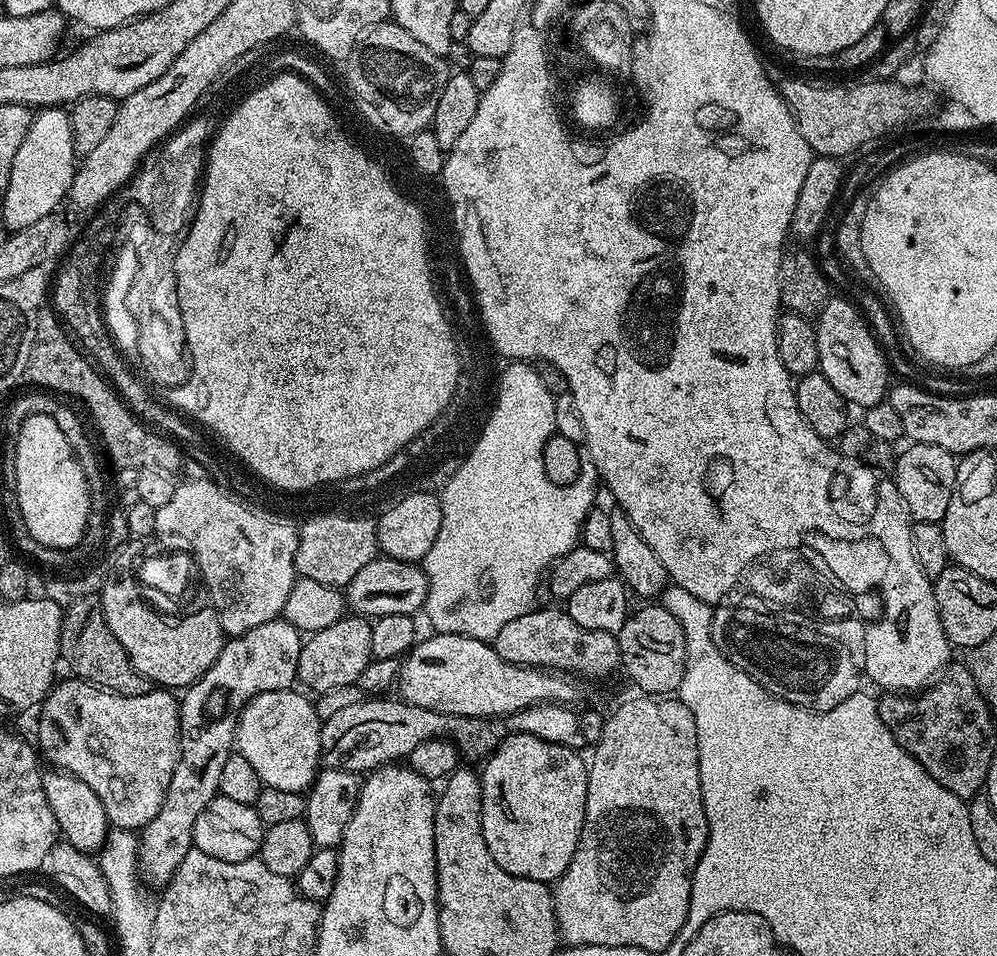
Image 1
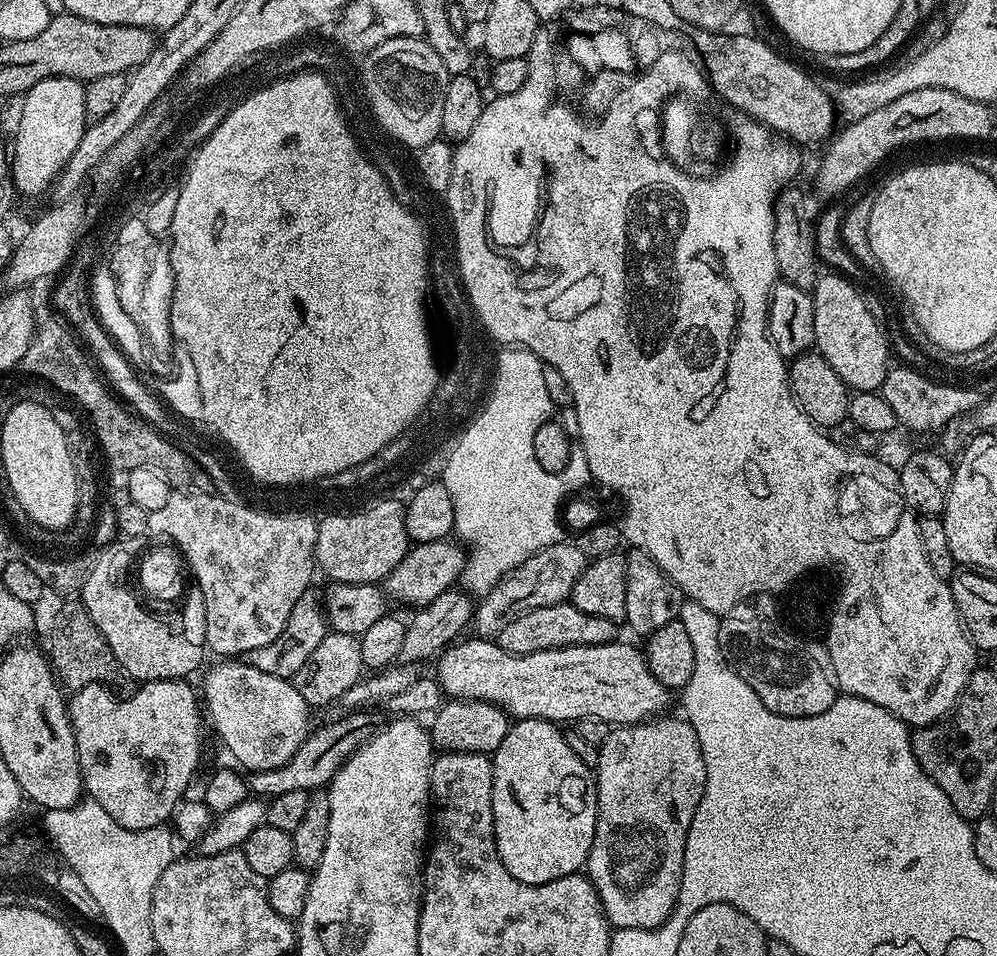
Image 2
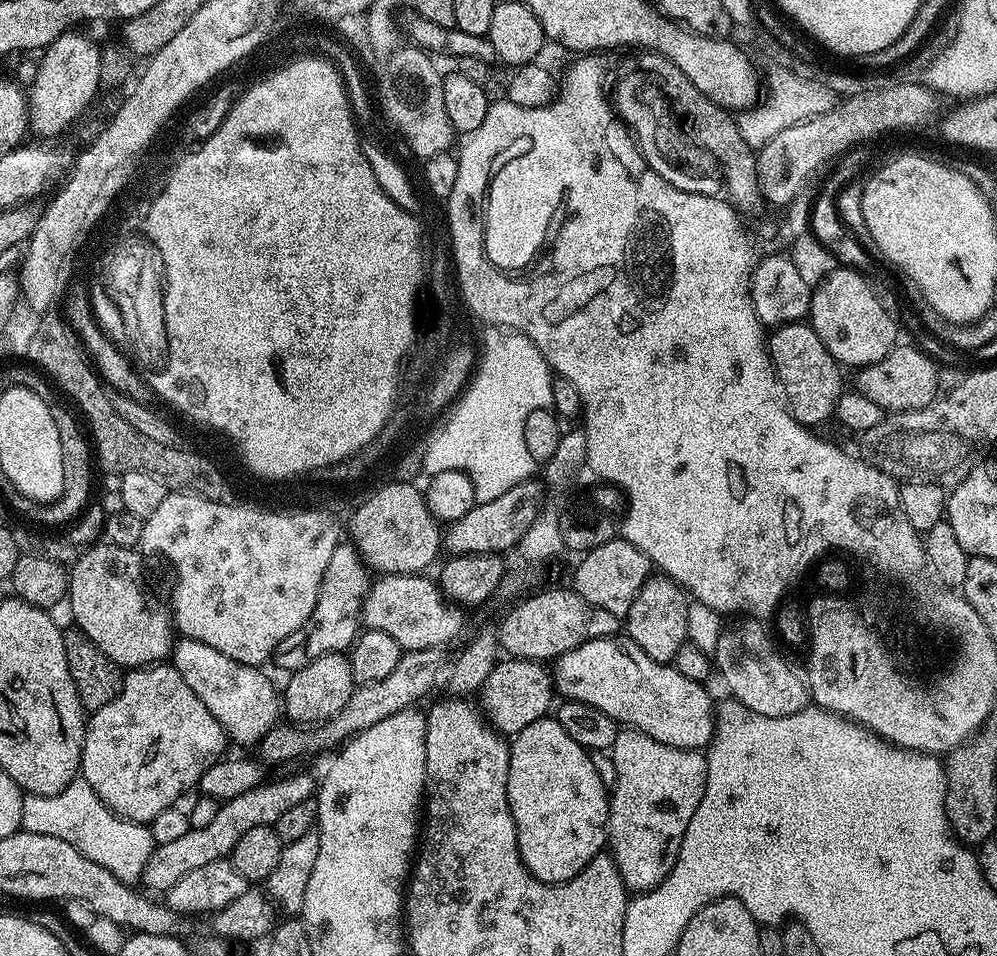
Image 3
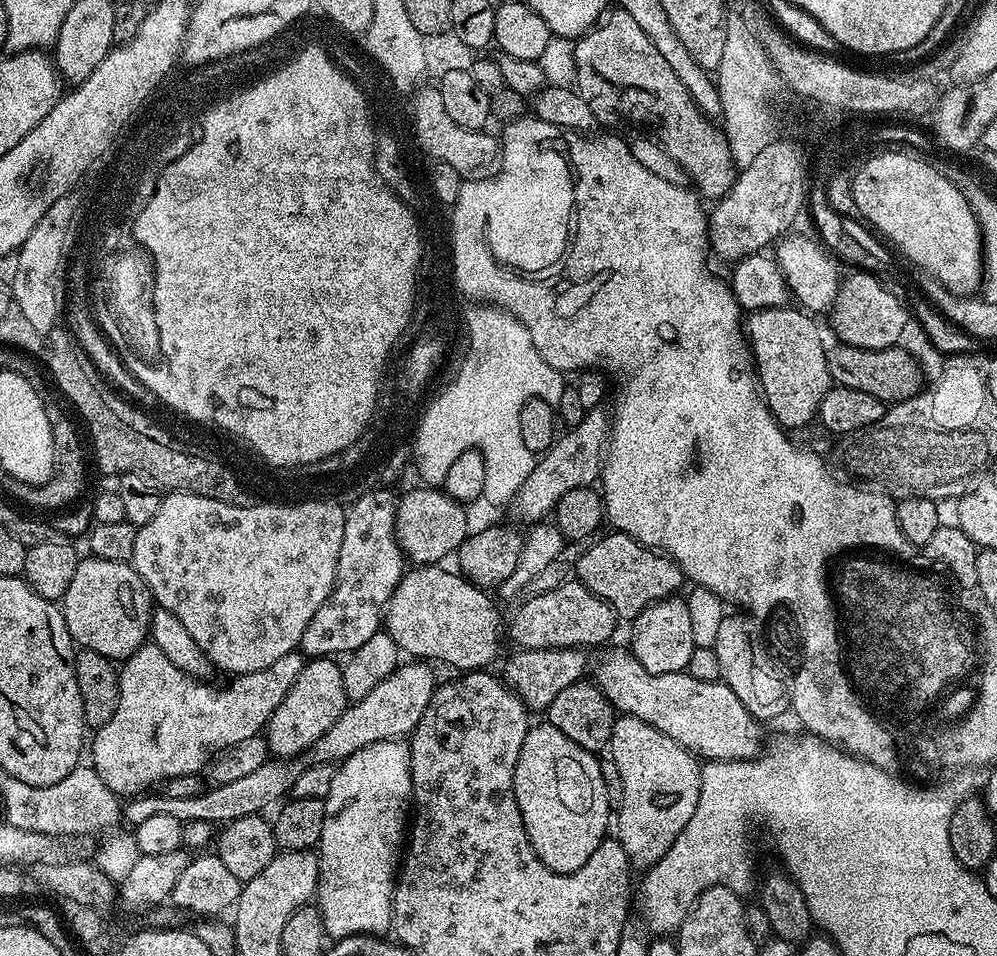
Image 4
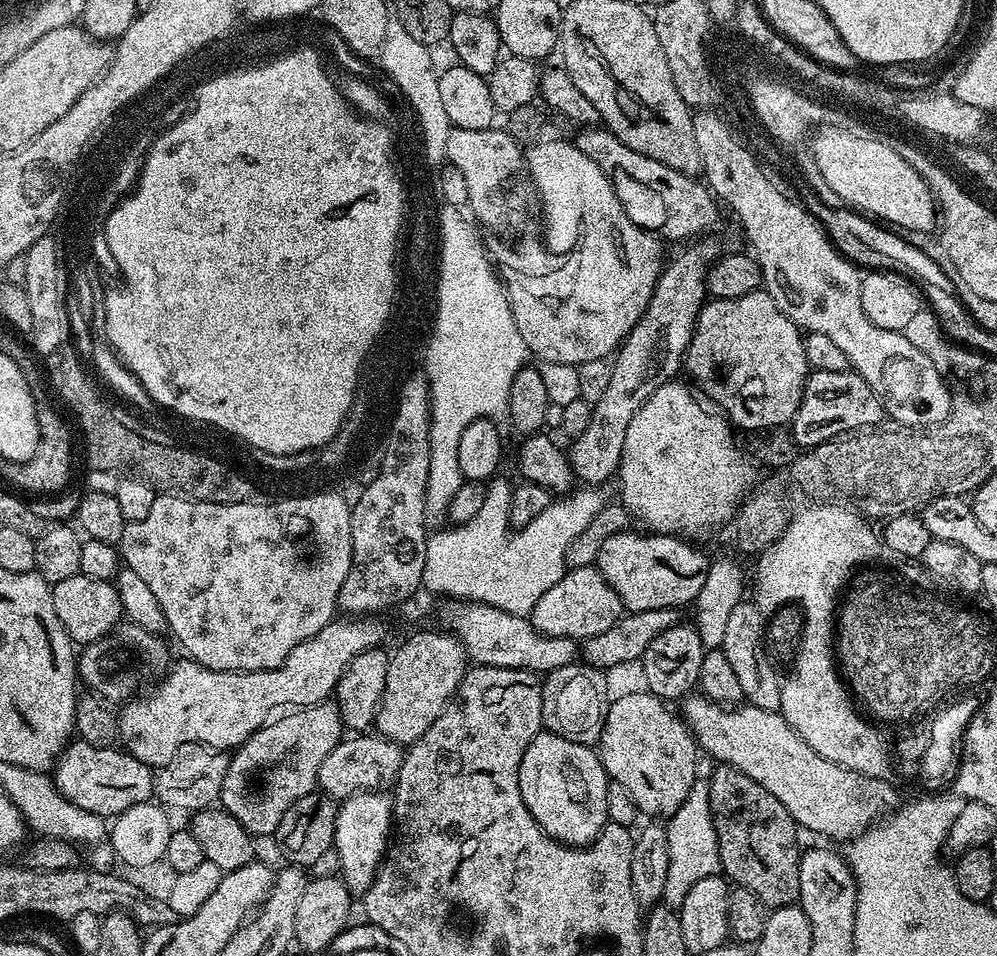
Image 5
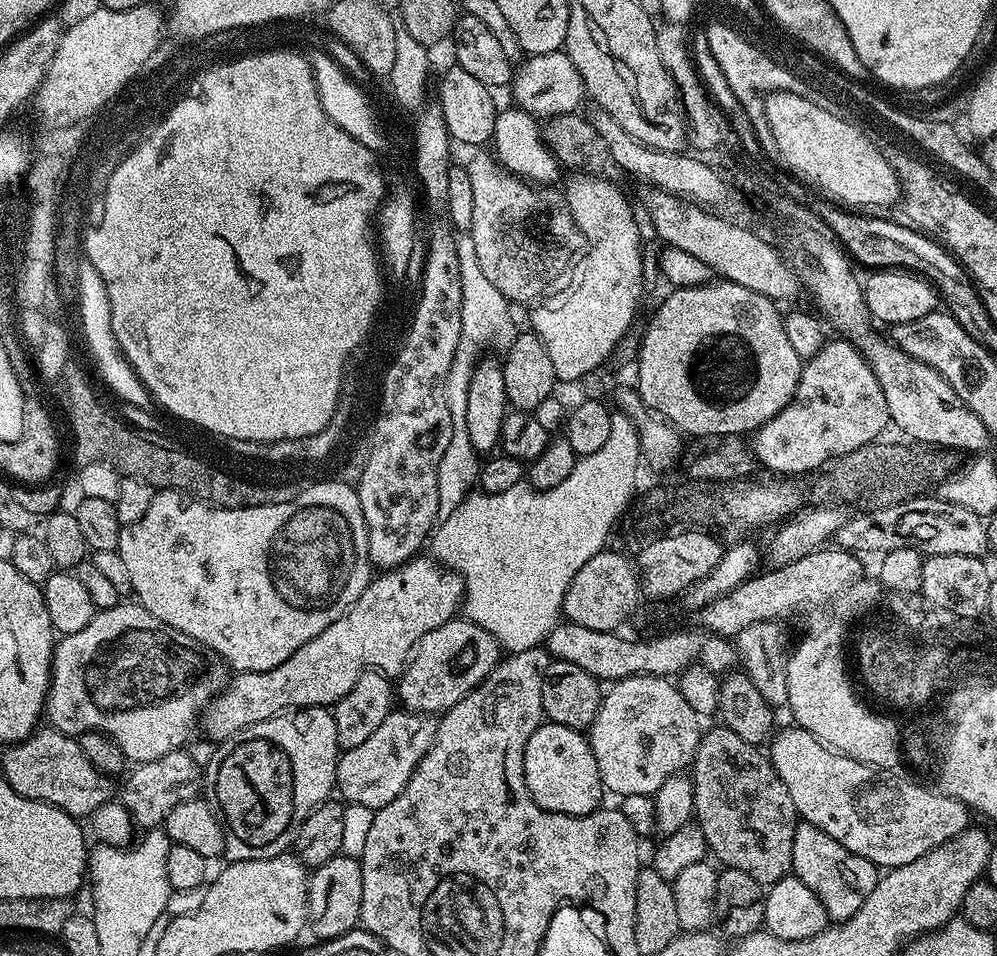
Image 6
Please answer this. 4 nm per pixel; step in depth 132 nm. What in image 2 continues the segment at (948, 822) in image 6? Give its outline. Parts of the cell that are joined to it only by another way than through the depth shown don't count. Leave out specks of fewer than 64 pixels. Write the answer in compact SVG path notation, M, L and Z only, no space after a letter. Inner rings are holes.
M471 638L472 640L466 640L462 644L461 642L453 643L451 646L445 648L442 652L440 652L438 656L438 662L440 665L437 666L436 671L434 671L434 676L436 680L440 683L440 689L443 692L443 695L448 698L455 698L458 700L485 700L486 702L490 702L491 704L496 704L502 711L508 713L509 717L515 718L516 720L551 720L553 722L561 722L560 720L568 720L568 722L575 722L578 718L586 718L587 716L593 716L594 718L602 718L606 721L606 723L613 726L623 726L625 724L639 724L641 722L647 721L649 718L655 717L657 714L663 713L660 712L664 707L668 704L668 696L670 696L669 689L664 687L662 682L658 682L658 678L654 678L654 674L650 670L650 666L648 665L648 659L644 657L643 651L639 647L635 648L632 644L620 644L621 642L613 642L611 644L591 644L590 646L570 646L569 648L551 648L550 650L542 650L541 652L531 652L530 654L526 654L525 656L515 656L514 654L510 654L506 650L502 650L500 648L499 643L495 639L492 638Z

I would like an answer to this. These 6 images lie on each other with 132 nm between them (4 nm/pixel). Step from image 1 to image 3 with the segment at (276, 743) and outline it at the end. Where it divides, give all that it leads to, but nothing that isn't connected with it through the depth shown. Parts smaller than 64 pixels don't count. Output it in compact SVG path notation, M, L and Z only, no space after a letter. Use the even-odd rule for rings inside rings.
M181 637L170 657L190 690L198 694L203 705L223 726L225 735L238 744L259 745L267 732L275 728L282 716L282 696L270 677L259 667L242 664L205 643Z

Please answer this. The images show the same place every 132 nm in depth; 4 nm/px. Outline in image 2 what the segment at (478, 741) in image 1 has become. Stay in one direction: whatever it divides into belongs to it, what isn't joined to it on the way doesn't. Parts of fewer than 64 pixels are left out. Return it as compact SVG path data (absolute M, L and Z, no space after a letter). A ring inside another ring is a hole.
M348 714L345 720L336 720L322 728L309 731L308 737L294 750L294 758L274 770L253 772L247 777L248 790L253 797L271 798L286 794L286 790L302 790L309 794L323 789L332 783L332 776L352 757L353 752L364 743L368 727L371 726L371 715Z

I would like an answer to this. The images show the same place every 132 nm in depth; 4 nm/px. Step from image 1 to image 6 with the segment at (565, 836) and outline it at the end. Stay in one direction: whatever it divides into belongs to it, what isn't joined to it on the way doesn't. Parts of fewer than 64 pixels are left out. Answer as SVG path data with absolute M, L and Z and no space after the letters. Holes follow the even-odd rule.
M541 722L530 734L524 751L524 781L538 806L558 814L585 816L601 807L606 789L598 774L598 762L583 731L551 722Z

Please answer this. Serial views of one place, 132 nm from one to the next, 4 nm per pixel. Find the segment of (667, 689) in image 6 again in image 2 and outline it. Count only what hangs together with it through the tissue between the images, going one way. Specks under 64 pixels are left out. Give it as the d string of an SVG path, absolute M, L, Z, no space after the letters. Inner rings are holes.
M664 718L613 727L606 742L599 745L600 757L594 769L596 829L586 875L596 887L604 914L613 929L656 928L664 924L674 910L682 878L686 834L706 786L706 766L698 734L692 725L684 718L660 719Z

